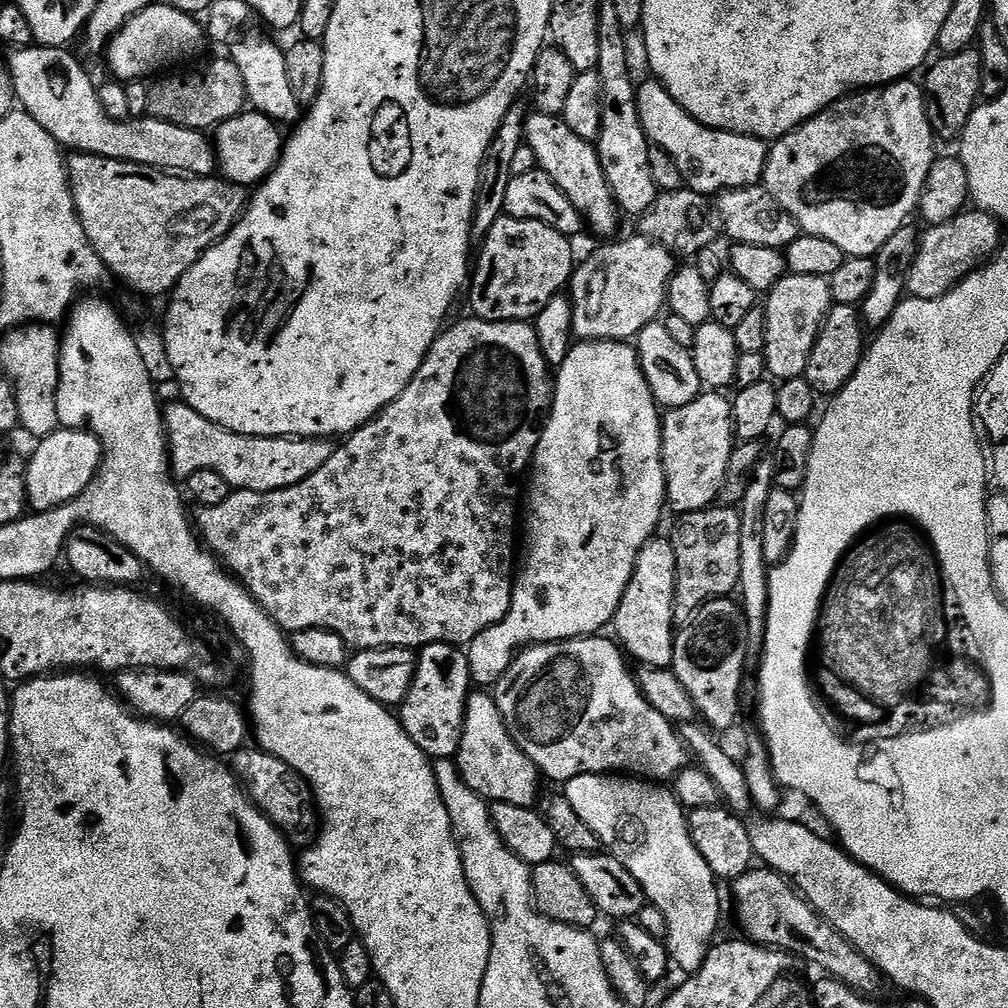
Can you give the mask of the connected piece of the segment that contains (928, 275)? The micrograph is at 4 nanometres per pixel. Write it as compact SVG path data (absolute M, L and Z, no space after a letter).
M965 210L950 222L931 225L927 231L920 248L920 289L914 293L917 300L933 300L946 294L975 268L991 260L1002 243L1000 221L979 210Z

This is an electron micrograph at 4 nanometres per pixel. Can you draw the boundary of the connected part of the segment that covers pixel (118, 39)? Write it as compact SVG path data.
M153 2L146 10L134 14L122 26L117 36L112 38L111 44L106 49L108 64L112 67L113 77L124 82L131 82L137 78L148 78L151 72L180 60L192 48L196 35L202 28L195 24L189 13L173 8L171 3Z

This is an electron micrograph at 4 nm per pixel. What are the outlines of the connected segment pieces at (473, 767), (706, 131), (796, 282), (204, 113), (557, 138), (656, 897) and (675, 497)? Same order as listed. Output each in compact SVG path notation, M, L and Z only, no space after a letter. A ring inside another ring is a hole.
M473 691L468 698L464 740L460 744L460 751L454 757L459 775L473 792L489 801L512 804L515 808L528 810L536 800L541 777L535 762L525 754L523 747L517 741L515 744L512 739L513 733L501 716L495 699L487 691Z
M648 78L644 85L639 85L636 104L640 107L640 121L649 141L672 159L684 175L685 185L697 196L712 198L724 192L754 187L763 181L770 151L765 141L699 124L655 78Z
M788 274L769 289L766 296L766 334L764 336L765 344L762 348L762 354L765 358L765 369L767 373L776 380L792 380L794 377L804 376L806 368L810 362L810 356L818 340L822 324L826 318L831 315L830 308L834 306L834 290L831 281L827 277L818 275L798 275Z
M231 58L216 60L197 72L168 76L156 85L153 83L148 93L148 115L183 128L212 130L222 122L239 116L245 108L246 93L242 74Z
M535 115L524 120L524 135L526 144L534 150L539 171L545 172L556 183L558 190L570 198L587 227L589 224L598 235L608 236L604 238L615 237L621 213L612 194L612 185L608 183L606 169L600 164L599 152L589 141L570 130L568 123L560 116Z
M624 774L579 776L567 781L563 788L563 799L568 800L575 814L597 836L599 843L604 848L608 847L605 849L611 856L622 862L626 870L630 870L632 877L640 883L640 889L644 891L647 903L657 904L660 907L659 915L662 920L664 915L664 920L668 923L669 938L685 940L688 943L684 948L685 954L693 956L696 962L703 961L710 945L717 939L716 927L720 924L720 892L716 889L718 878L697 851L688 829L686 809L677 800L673 791L659 783L629 778Z
M708 390L685 404L679 410L672 410L663 417L664 430L664 473L668 479L667 503L676 511L676 514L685 512L703 512L713 507L725 486L728 478L728 468L731 465L731 456L734 453L733 401L726 398L719 391Z

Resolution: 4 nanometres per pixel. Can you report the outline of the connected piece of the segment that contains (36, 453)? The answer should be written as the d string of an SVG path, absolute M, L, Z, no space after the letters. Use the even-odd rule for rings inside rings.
M68 426L51 432L37 444L40 445L33 450L32 457L27 457L24 473L29 505L36 510L61 508L82 495L99 472L102 459L100 439L87 430Z

